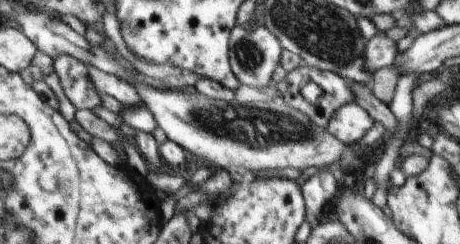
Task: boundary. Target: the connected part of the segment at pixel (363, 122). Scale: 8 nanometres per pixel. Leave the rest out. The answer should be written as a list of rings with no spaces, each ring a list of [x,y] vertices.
[[[357,103],[344,104],[330,118],[327,130],[344,144],[355,144],[374,125],[374,118]]]

